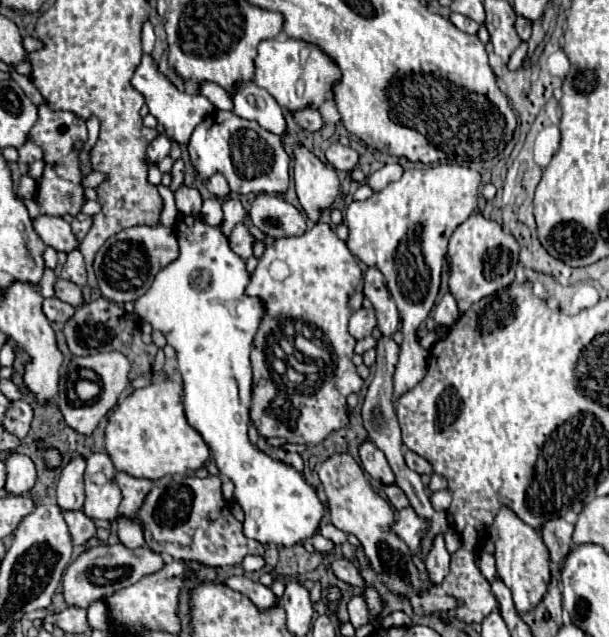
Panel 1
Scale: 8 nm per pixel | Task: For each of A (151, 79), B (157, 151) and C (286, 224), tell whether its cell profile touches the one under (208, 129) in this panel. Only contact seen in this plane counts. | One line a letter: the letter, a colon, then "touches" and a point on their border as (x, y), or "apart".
A: touches (197, 125)
B: apart
C: touches (269, 194)

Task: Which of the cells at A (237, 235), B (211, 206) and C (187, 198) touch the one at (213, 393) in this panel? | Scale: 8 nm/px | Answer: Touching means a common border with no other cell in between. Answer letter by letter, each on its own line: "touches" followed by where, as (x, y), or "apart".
A: touches (233, 251)
B: touches (207, 223)
C: touches (189, 215)

